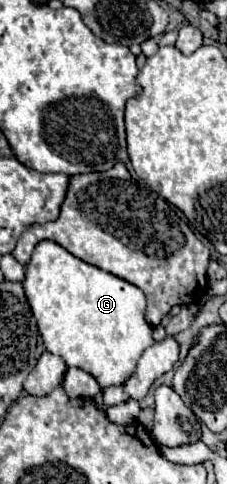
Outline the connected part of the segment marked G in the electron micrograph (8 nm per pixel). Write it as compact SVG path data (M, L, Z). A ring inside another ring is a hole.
M41 241L35 247L23 287L47 351L59 355L67 367L79 367L93 375L101 389L129 379L143 351L155 343L153 329L145 321L145 293L137 285L77 259L53 241Z

